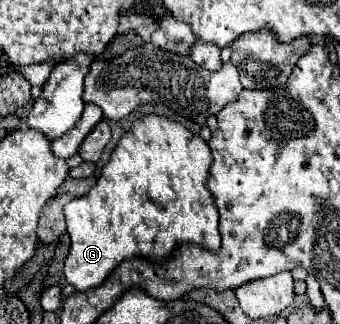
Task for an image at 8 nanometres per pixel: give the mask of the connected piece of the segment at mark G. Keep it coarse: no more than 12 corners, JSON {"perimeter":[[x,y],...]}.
{"perimeter":[[135,121],[65,205],[75,291],[217,251],[209,145]]}

